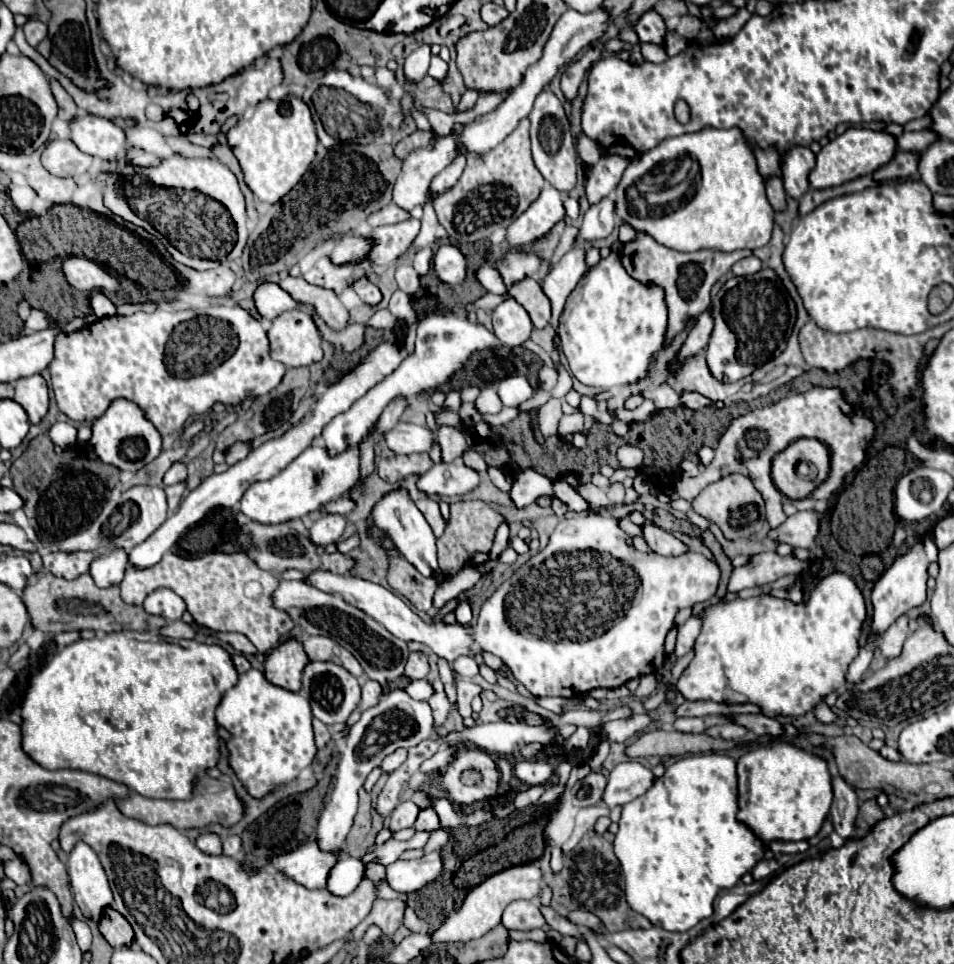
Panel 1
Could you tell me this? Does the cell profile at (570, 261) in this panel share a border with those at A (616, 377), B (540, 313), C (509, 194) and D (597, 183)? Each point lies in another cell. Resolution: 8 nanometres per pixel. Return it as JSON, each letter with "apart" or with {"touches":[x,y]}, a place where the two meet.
{"A":{"touches":[564,306]},"B":{"touches":[548,299]},"C":"apart","D":"apart"}

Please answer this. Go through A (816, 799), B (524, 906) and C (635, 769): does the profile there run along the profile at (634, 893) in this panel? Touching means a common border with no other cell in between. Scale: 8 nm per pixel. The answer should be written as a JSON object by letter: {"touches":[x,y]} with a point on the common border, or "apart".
{"A":{"touches":[738,809]},"B":"apart","C":{"touches":[642,794]}}

